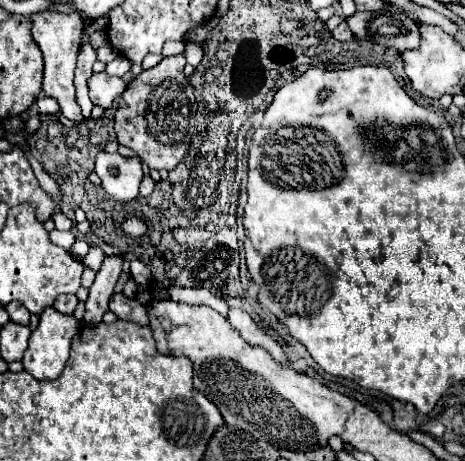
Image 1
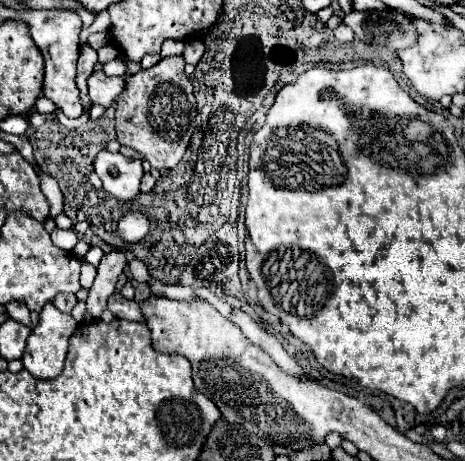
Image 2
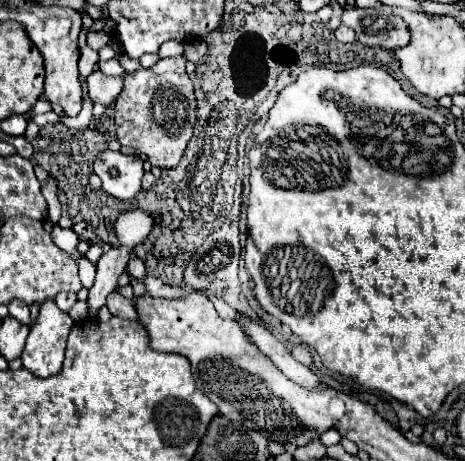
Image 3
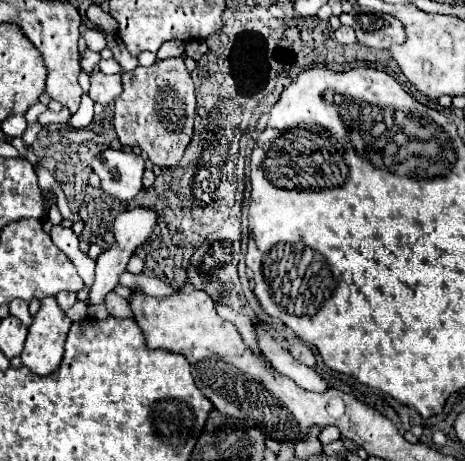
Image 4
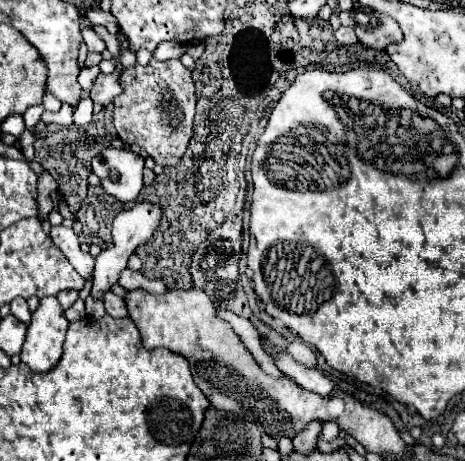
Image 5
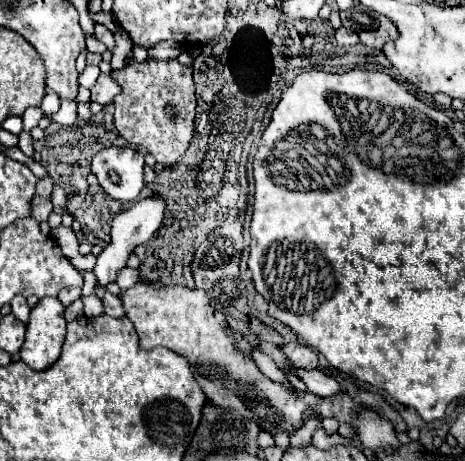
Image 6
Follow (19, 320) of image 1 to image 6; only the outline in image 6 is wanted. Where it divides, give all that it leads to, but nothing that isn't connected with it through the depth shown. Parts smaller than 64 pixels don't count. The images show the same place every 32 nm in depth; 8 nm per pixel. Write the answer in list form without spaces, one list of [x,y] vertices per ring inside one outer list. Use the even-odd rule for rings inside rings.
[[[16,296],[12,302],[10,302],[10,306],[12,306],[12,314],[20,320],[20,322],[28,322],[28,314],[30,314],[30,306],[28,306],[28,302],[26,302],[26,298],[24,296]]]

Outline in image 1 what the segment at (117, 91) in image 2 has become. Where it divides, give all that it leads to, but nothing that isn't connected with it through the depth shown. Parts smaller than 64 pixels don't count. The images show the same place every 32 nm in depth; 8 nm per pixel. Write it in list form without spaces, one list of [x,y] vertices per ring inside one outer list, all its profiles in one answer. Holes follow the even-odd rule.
[[[100,72],[90,76],[88,88],[90,88],[90,100],[96,106],[112,108],[114,100],[126,90],[126,82],[118,76],[108,76],[106,72]]]

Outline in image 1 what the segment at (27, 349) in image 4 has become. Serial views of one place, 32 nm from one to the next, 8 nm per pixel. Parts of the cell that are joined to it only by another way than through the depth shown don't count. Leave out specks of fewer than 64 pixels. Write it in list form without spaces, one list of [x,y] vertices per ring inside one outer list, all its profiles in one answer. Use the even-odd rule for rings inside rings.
[[[46,308],[40,316],[38,328],[30,336],[28,350],[22,358],[24,370],[30,372],[36,380],[54,380],[54,378],[58,378],[60,372],[64,370],[66,360],[68,360],[70,342],[72,342],[74,334],[78,332],[78,328],[80,328],[80,322],[74,316],[64,316],[64,314],[56,312],[54,308]]]

